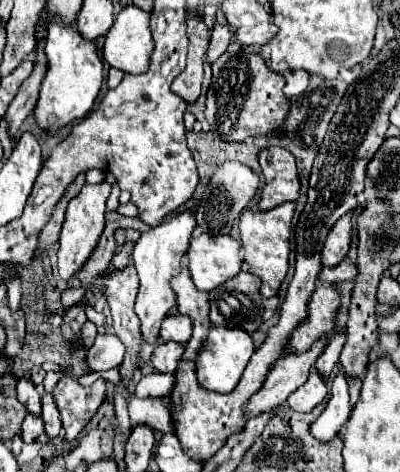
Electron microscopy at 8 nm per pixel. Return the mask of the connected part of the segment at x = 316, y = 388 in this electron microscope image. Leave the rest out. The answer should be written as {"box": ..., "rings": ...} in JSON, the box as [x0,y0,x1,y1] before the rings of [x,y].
{"box":[287,369,327,413],"rings":[[[317,369],[311,371],[309,379],[305,381],[305,385],[301,385],[297,391],[293,391],[287,399],[287,405],[293,409],[293,411],[299,411],[299,413],[309,413],[311,409],[315,409],[323,399],[327,397],[327,387],[325,383],[321,381]]]}

